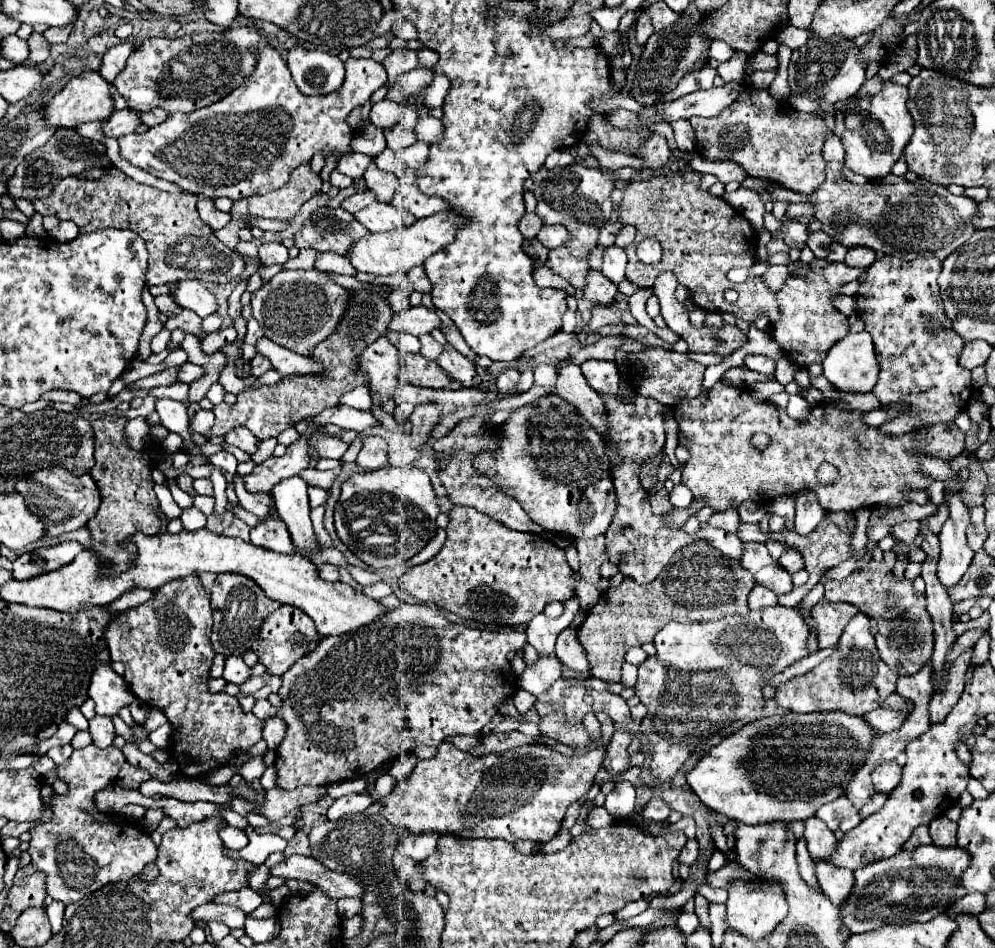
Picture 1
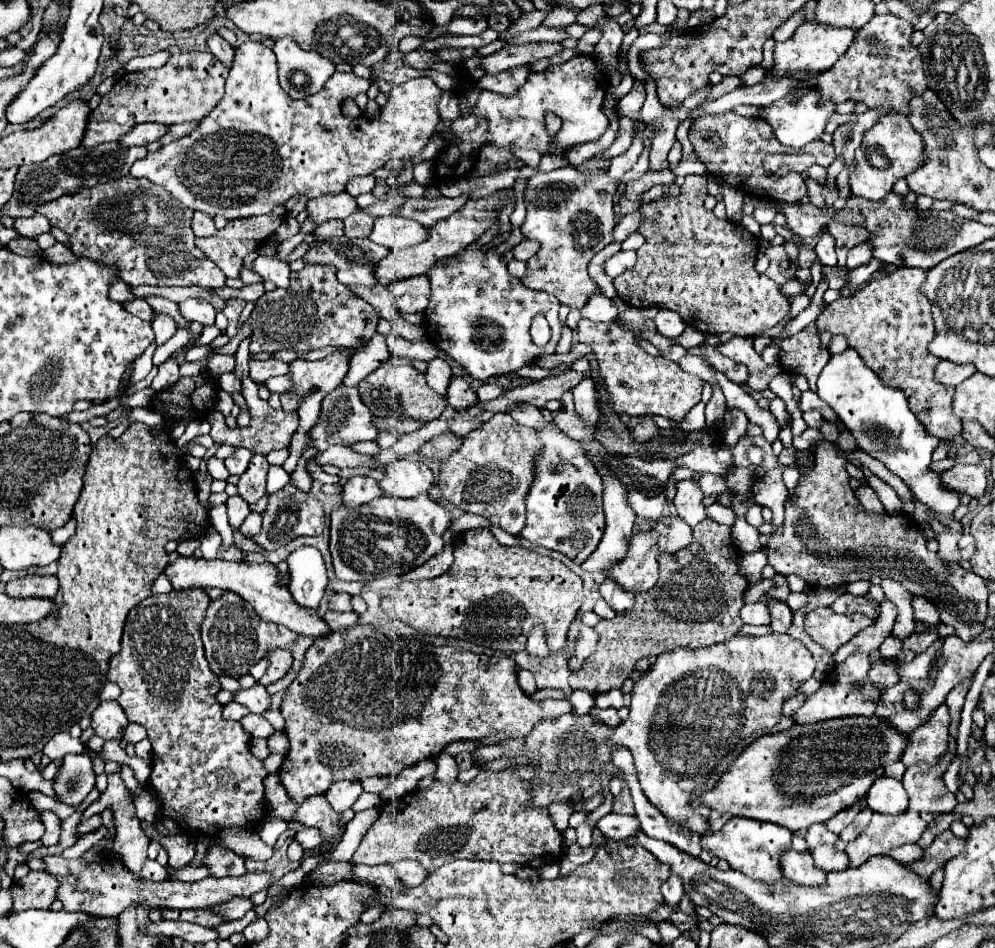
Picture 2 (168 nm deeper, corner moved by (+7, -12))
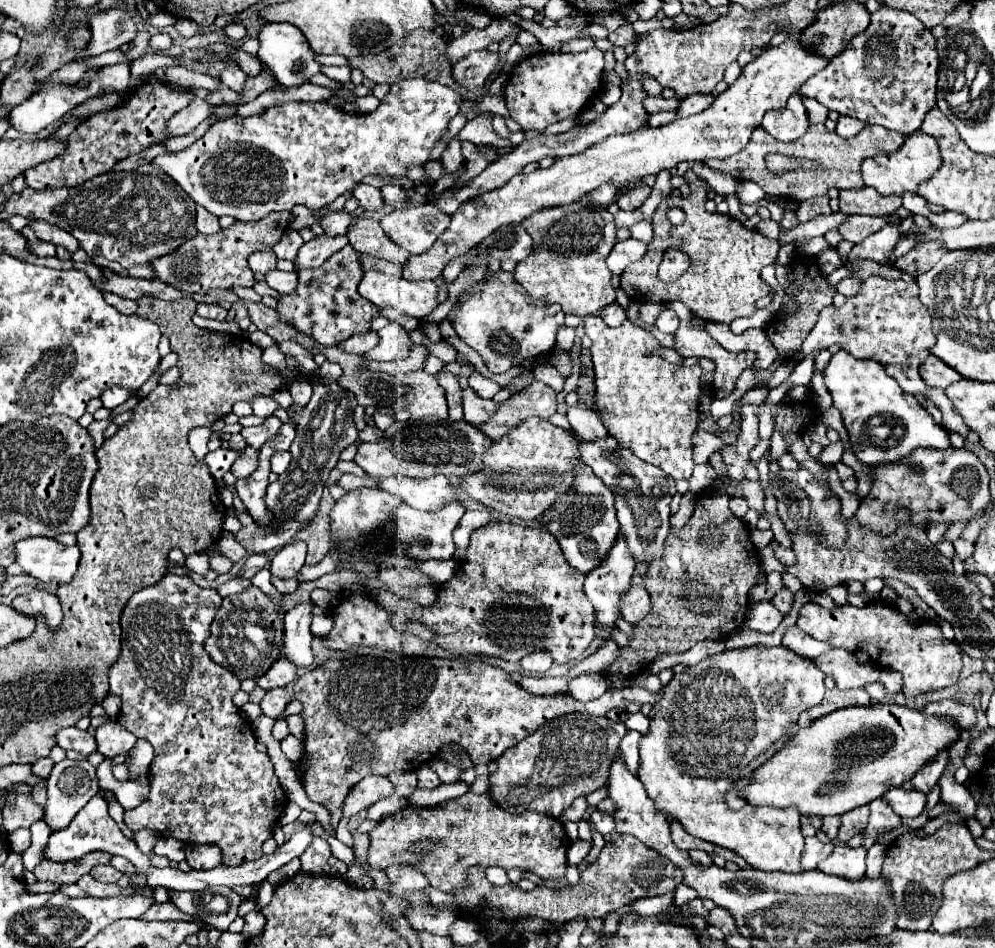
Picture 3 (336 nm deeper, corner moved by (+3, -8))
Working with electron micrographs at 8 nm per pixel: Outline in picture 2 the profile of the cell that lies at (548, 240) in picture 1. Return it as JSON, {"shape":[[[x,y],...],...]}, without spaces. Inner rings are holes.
{"shape":[[[525,238],[521,244],[517,244],[517,246],[513,248],[513,256],[515,256],[517,260],[529,260],[531,256],[537,254],[537,250],[539,250],[539,242]]]}

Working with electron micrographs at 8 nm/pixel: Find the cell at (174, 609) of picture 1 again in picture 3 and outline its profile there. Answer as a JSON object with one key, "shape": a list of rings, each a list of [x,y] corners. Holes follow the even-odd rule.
{"shape":[[[165,574],[165,578],[161,582],[157,582],[155,586],[147,586],[147,588],[139,590],[137,594],[133,594],[131,600],[125,604],[123,614],[121,614],[121,630],[123,630],[123,634],[121,634],[121,654],[109,670],[109,686],[111,686],[111,692],[121,696],[121,700],[123,700],[119,724],[125,730],[131,730],[137,738],[147,740],[155,750],[155,758],[153,758],[151,768],[149,768],[149,782],[151,782],[149,784],[151,786],[149,796],[141,806],[137,806],[135,810],[125,812],[125,824],[133,832],[149,828],[149,830],[155,830],[161,836],[171,836],[171,838],[177,838],[185,844],[215,844],[215,846],[219,846],[219,850],[223,854],[223,864],[239,866],[239,864],[245,864],[245,862],[251,862],[251,860],[257,860],[257,858],[263,856],[261,846],[267,838],[273,836],[271,828],[277,824],[279,816],[283,814],[285,804],[287,804],[287,796],[285,796],[285,792],[283,792],[283,788],[281,788],[281,784],[279,784],[279,780],[273,772],[273,764],[271,764],[269,756],[255,750],[257,738],[255,738],[253,728],[243,726],[243,732],[241,732],[241,716],[239,716],[237,706],[233,704],[233,696],[239,690],[241,682],[229,670],[223,670],[223,666],[215,666],[215,662],[211,662],[209,654],[203,648],[205,640],[209,638],[209,626],[211,626],[221,602],[223,602],[223,598],[217,594],[217,590],[199,588],[197,584],[191,582],[189,576],[177,576],[177,574]]]}

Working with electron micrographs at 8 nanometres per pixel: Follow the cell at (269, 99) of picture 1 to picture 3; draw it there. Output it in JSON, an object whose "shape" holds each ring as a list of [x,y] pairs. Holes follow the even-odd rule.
{"shape":[[[417,78],[417,80],[407,80],[407,82],[397,82],[391,86],[389,94],[381,100],[381,104],[377,106],[377,110],[373,110],[371,114],[361,114],[361,116],[351,116],[345,114],[343,110],[329,106],[327,102],[287,102],[283,106],[273,106],[267,108],[263,114],[255,114],[249,118],[241,118],[241,116],[233,116],[229,120],[221,120],[215,122],[197,142],[193,142],[187,150],[177,152],[177,154],[165,154],[155,158],[151,164],[161,168],[163,172],[167,172],[197,204],[205,206],[207,212],[215,214],[215,216],[233,216],[235,220],[243,220],[243,222],[255,222],[261,220],[263,216],[267,216],[269,212],[279,212],[279,210],[291,210],[297,204],[307,206],[309,210],[319,210],[325,204],[331,204],[335,198],[339,198],[341,194],[345,194],[347,190],[351,190],[363,176],[367,174],[377,174],[381,178],[403,178],[407,176],[407,168],[409,166],[423,166],[425,162],[431,160],[431,150],[433,146],[445,136],[447,126],[451,122],[451,118],[459,112],[459,104],[463,102],[461,94],[451,90],[449,86],[443,86],[439,82],[427,82],[425,78]]]}

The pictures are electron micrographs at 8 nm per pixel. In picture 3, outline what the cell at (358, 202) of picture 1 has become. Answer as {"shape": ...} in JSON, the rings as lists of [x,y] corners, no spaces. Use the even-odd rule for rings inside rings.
{"shape":[[[325,234],[317,236],[311,242],[305,242],[299,248],[299,252],[297,252],[295,260],[293,260],[295,262],[295,272],[321,266],[329,256],[333,256],[335,252],[339,252],[345,244],[349,244],[347,236],[335,236],[335,238],[331,238],[331,236],[325,236]]]}

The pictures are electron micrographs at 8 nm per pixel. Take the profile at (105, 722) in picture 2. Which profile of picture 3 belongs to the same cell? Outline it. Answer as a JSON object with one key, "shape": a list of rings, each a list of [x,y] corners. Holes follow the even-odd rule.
{"shape":[[[109,722],[109,724],[103,724],[101,728],[97,728],[95,738],[99,744],[97,752],[103,754],[105,758],[115,758],[119,754],[127,754],[137,742],[137,738],[131,732],[123,730],[121,724],[117,724],[117,722]]]}

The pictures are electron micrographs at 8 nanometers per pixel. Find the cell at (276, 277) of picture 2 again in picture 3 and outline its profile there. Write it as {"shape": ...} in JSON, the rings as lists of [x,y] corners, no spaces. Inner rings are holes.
{"shape":[[[271,270],[265,276],[265,282],[277,290],[279,294],[291,294],[297,288],[297,274],[295,272],[281,272],[281,270]]]}

